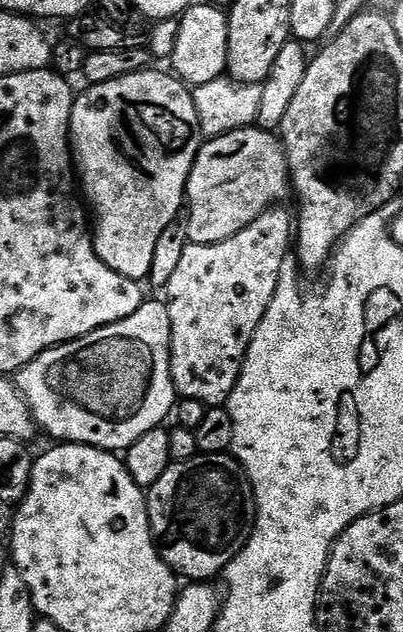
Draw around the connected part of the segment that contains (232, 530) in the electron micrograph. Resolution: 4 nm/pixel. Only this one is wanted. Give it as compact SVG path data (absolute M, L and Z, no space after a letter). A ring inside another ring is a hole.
M200 453L189 461L172 462L146 496L147 516L159 555L184 580L211 581L214 575L222 576L251 540L257 510L255 490L234 454Z

